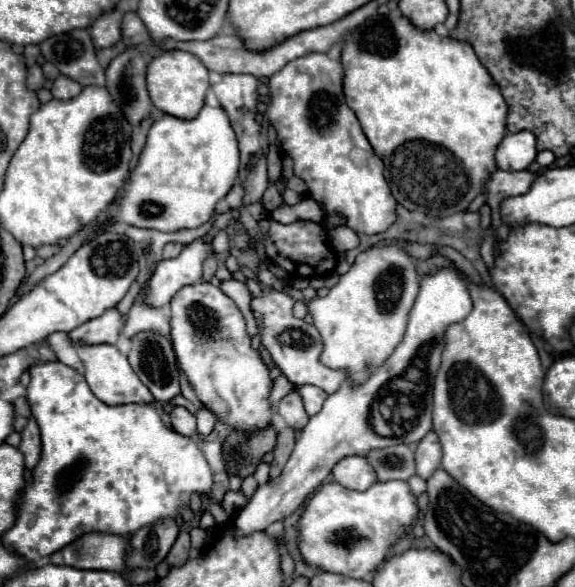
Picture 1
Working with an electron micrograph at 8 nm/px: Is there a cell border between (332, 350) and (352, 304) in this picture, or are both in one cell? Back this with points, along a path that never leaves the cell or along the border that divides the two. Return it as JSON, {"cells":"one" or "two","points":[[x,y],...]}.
{"cells":"one","points":[[346,330]]}

